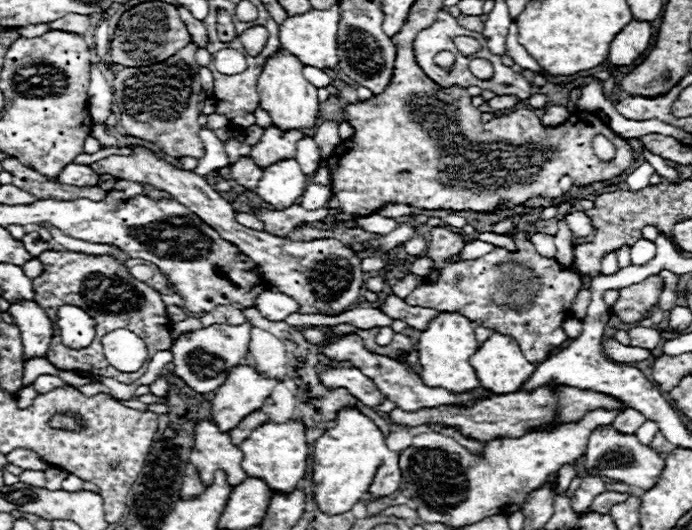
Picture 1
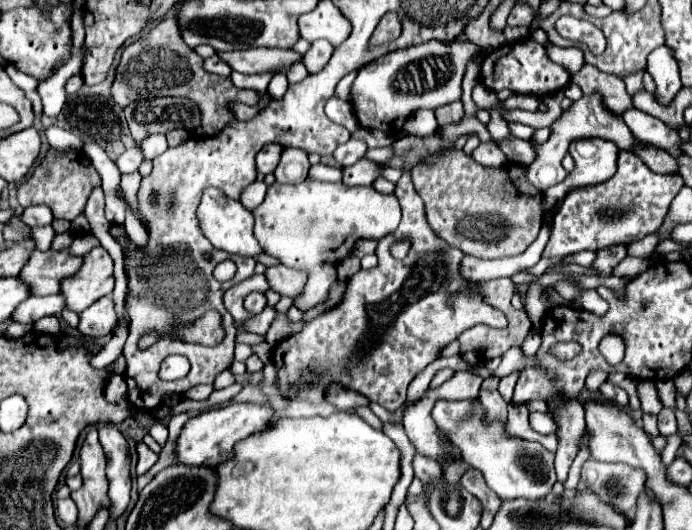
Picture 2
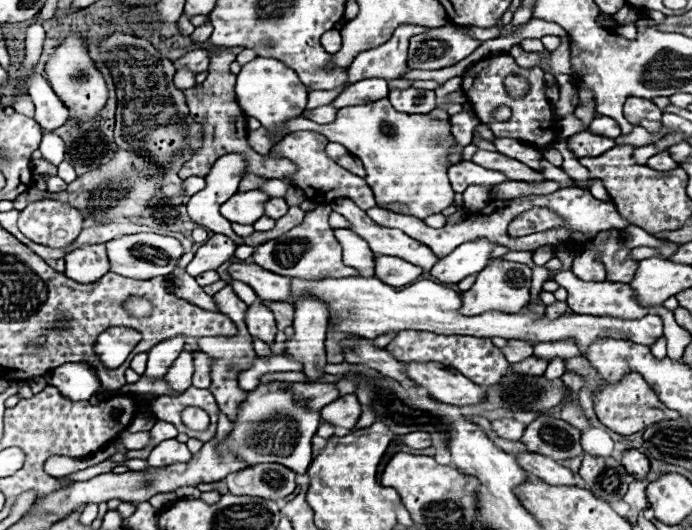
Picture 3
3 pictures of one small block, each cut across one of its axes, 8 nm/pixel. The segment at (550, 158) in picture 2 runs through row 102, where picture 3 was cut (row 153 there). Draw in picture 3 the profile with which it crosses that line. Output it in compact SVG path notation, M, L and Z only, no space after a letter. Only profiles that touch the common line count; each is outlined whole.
M588 130L570 136L566 140L566 144L572 150L572 154L578 156L578 158L584 158L584 156L600 156L606 150L610 150L612 146L616 146L614 140L602 138L602 136L596 136L596 134L590 134Z

